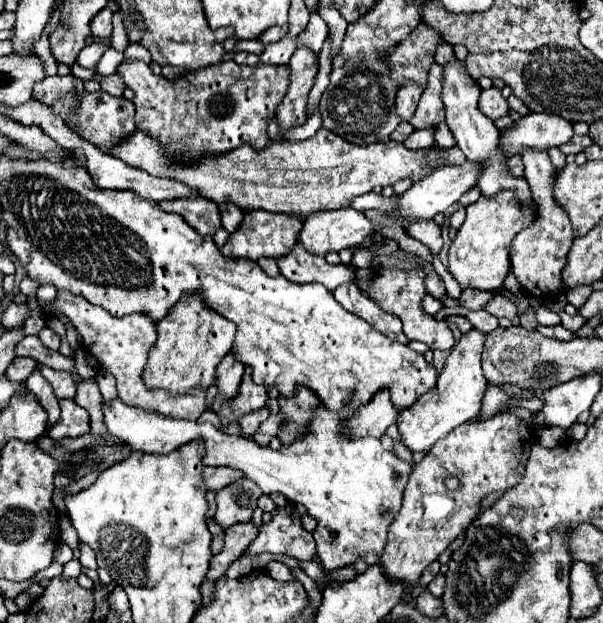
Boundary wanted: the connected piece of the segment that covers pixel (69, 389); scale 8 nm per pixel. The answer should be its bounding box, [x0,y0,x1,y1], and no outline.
[41,367,75,399]

